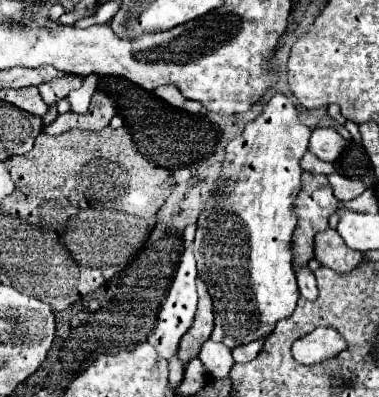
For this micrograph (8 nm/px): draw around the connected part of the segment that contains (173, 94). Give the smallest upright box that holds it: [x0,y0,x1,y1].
[154,85,202,115]

